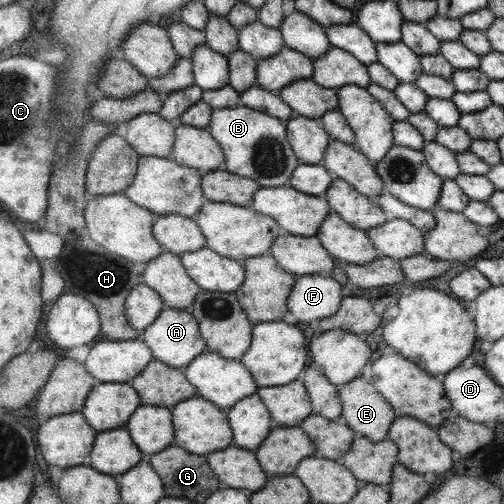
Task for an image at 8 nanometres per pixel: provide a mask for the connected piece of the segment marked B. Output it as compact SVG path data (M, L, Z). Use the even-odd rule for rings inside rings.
M243 105L213 109L207 130L223 152L222 169L233 175L255 180L260 187L269 188L287 184L293 169L299 163L287 141L285 122L263 112L257 112Z

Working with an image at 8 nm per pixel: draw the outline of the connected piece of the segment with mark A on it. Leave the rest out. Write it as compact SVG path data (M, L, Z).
M165 306L155 317L155 320L151 321L151 324L148 324L147 328L140 332L139 338L151 351L153 359L180 370L187 366L195 356L199 356L199 354L206 351L197 321L188 309L176 309Z

